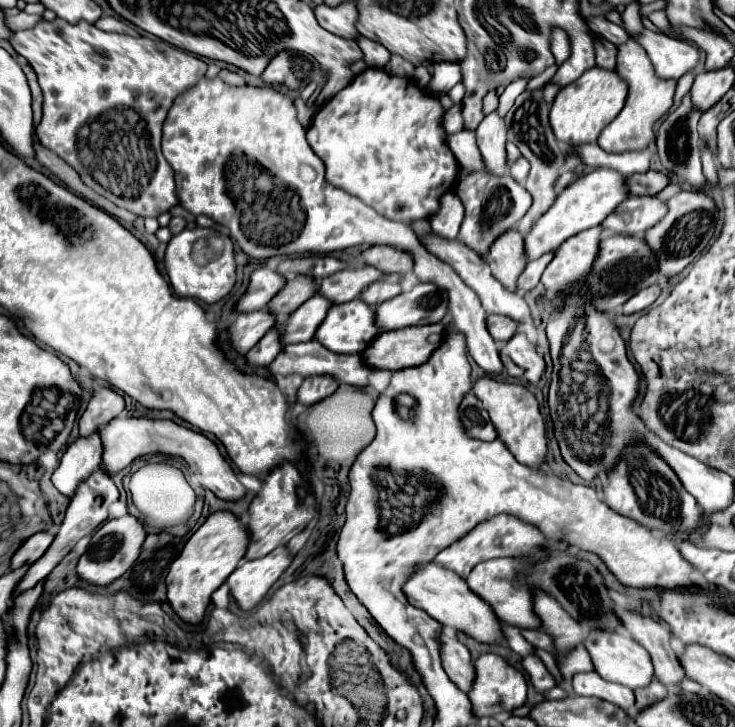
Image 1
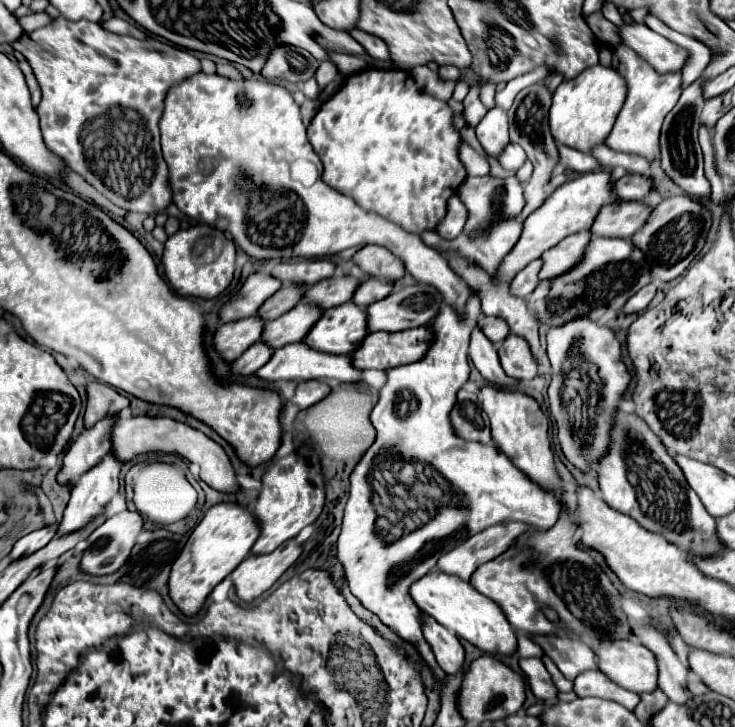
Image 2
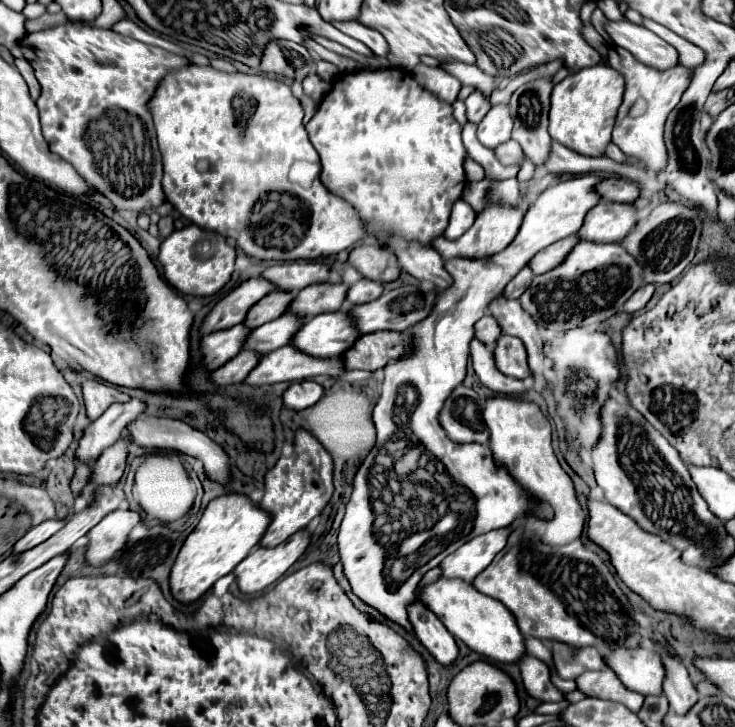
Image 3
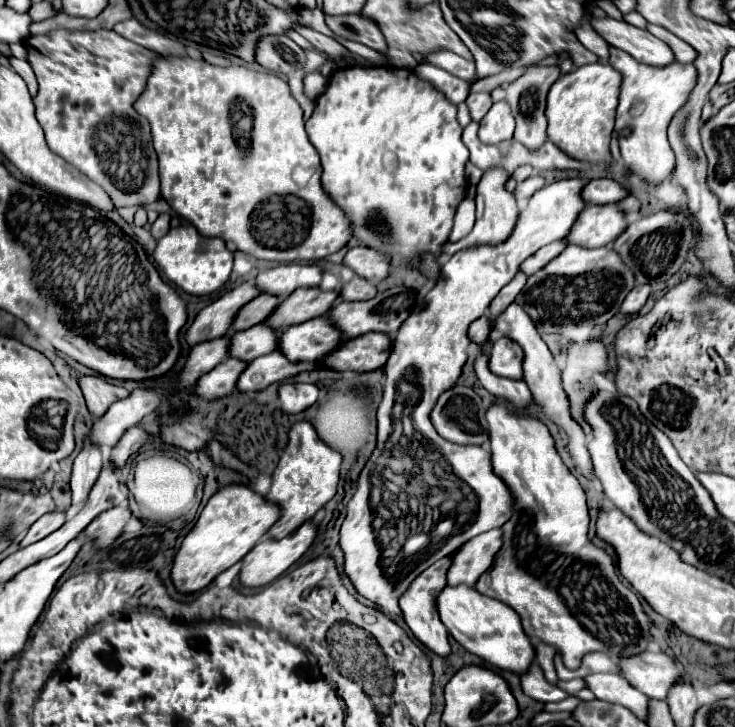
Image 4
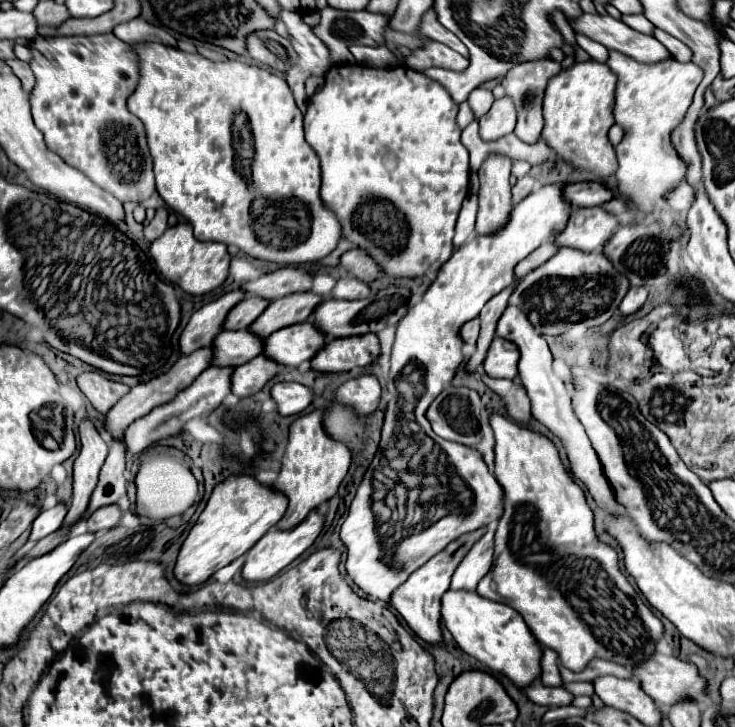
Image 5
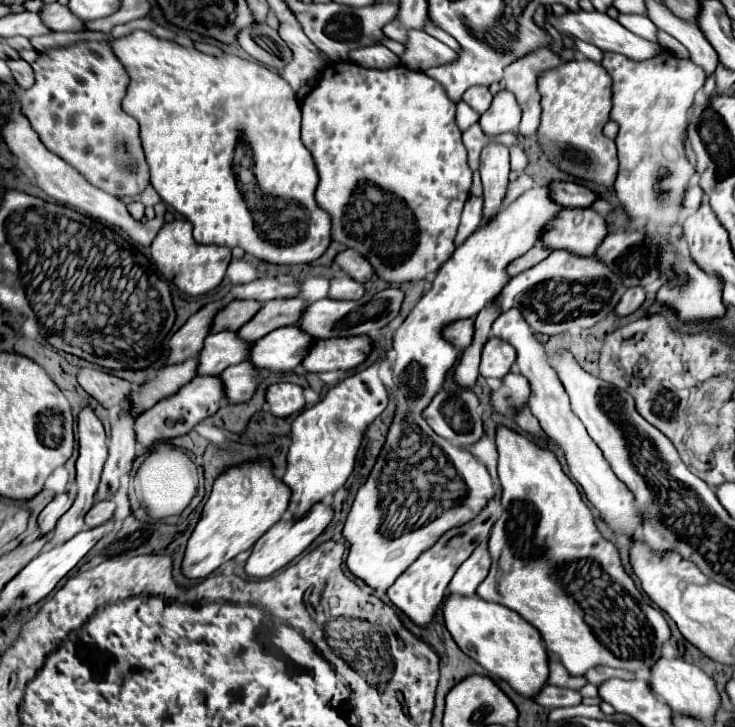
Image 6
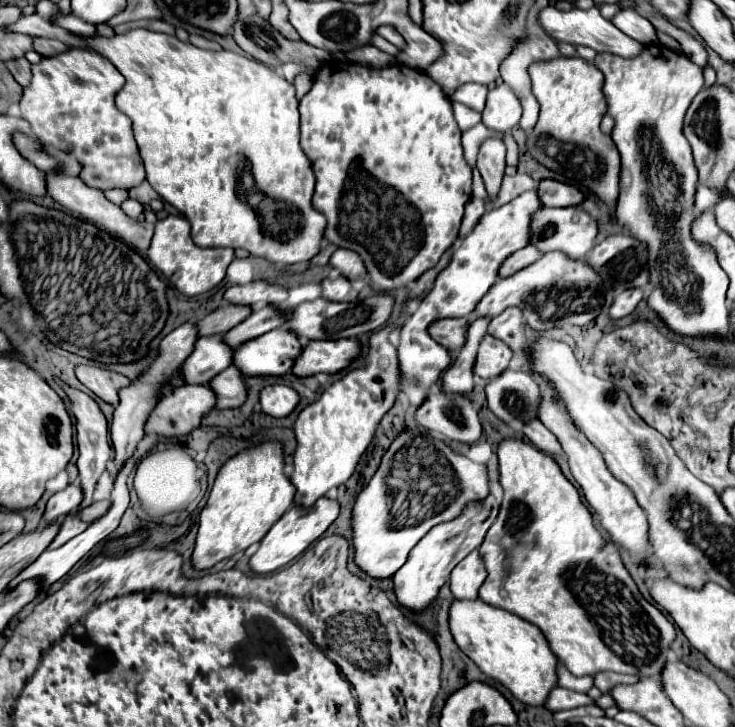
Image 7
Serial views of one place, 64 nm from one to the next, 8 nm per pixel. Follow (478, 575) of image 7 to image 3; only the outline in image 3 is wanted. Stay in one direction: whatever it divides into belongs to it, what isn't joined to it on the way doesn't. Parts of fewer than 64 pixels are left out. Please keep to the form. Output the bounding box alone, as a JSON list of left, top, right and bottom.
[440,526,510,582]

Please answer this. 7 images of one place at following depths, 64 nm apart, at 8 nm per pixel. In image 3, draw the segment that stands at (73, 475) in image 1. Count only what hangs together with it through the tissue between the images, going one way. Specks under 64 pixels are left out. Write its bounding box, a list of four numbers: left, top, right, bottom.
[74,400,144,464]

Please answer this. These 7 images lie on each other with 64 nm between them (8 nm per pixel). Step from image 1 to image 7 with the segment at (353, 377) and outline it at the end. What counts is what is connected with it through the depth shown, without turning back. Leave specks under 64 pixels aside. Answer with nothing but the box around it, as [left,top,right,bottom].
[210,366,248,410]

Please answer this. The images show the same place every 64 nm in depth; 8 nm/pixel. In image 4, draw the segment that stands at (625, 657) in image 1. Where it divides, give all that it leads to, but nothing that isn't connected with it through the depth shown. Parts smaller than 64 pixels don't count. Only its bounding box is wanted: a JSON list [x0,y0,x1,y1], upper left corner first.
[618,652,684,700]

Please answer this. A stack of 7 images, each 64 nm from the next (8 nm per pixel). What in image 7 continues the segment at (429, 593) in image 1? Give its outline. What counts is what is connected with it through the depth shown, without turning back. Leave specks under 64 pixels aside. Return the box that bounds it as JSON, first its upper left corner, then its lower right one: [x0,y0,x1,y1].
[448,600,556,706]

